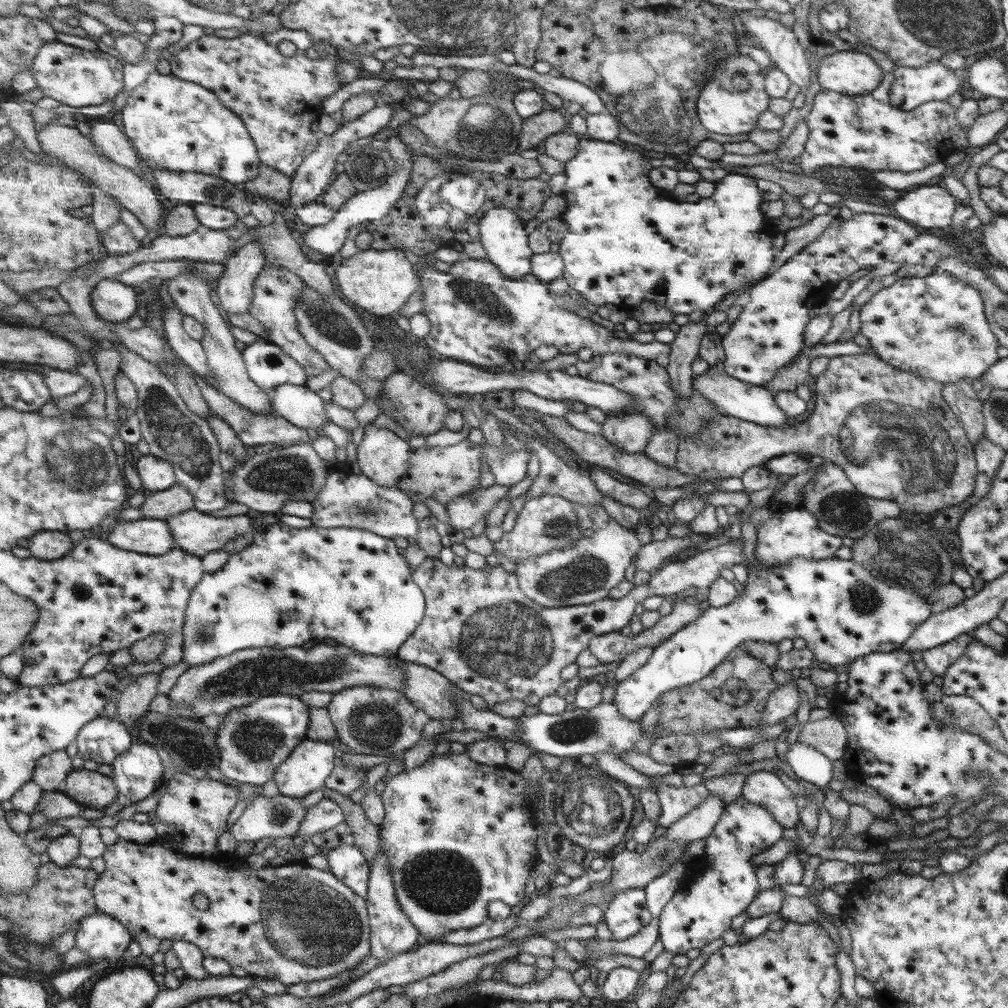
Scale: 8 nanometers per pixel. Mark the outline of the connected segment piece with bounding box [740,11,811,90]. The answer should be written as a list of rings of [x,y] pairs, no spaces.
[[[748,11],[741,13],[740,18],[749,39],[770,54],[771,62],[788,75],[791,83],[807,90],[810,84],[810,65],[792,29],[771,18],[758,18]]]

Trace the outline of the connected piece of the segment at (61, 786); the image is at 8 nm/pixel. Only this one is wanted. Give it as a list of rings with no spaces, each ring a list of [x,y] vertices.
[[[58,751],[39,760],[33,780],[45,791],[64,792],[68,775],[74,770],[70,754]]]

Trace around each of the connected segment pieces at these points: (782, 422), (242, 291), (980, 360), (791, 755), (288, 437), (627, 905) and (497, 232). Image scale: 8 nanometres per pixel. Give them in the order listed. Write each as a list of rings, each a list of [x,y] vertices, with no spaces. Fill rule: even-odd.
[[[710,365],[704,375],[695,377],[693,390],[700,392],[722,415],[730,415],[745,422],[752,422],[766,428],[788,428],[788,416],[774,401],[774,395],[766,387],[750,385],[731,378],[721,366]]]
[[[253,241],[224,262],[225,272],[217,282],[216,295],[225,314],[246,314],[251,310],[255,280],[265,262],[261,246]]]
[[[935,267],[926,277],[899,278],[894,284],[876,292],[868,302],[858,308],[861,320],[859,333],[866,336],[878,359],[889,366],[916,374],[924,380],[930,378],[940,384],[956,384],[981,379],[996,364],[998,339],[987,321],[982,293],[969,283],[948,271]]]
[[[796,741],[792,744],[788,748],[785,758],[800,779],[810,782],[814,786],[825,788],[832,780],[832,761],[802,742]]]
[[[196,373],[196,383],[200,385],[204,391],[204,397],[210,404],[212,411],[216,415],[220,415],[224,421],[228,422],[232,428],[239,434],[239,437],[244,441],[245,446],[262,446],[265,444],[276,444],[278,446],[295,445],[298,443],[306,443],[308,435],[306,429],[294,426],[287,419],[282,416],[266,414],[266,416],[260,416],[260,414],[254,414],[250,410],[246,410],[244,406],[236,404],[232,398],[224,396],[221,390],[218,390],[215,386],[212,386],[208,379],[200,374]]]
[[[631,889],[612,897],[603,916],[614,940],[626,940],[634,936],[652,919],[642,889]]]
[[[503,206],[491,208],[478,224],[480,242],[489,254],[487,260],[499,267],[508,278],[518,279],[532,273],[531,262],[534,251],[530,247],[529,233],[518,214]]]

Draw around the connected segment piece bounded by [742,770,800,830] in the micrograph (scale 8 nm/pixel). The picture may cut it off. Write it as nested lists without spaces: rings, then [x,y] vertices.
[[[761,770],[750,774],[743,784],[742,797],[770,811],[784,829],[796,830],[800,823],[794,796],[775,772]]]

